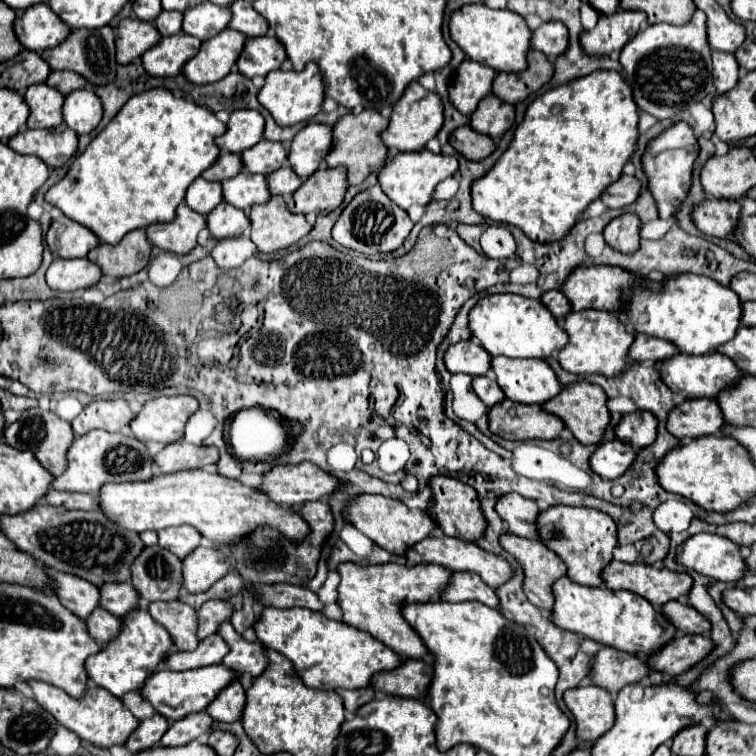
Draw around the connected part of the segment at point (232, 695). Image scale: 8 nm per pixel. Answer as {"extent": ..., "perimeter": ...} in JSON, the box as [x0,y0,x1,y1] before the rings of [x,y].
{"extent":[207,681,245,723],"perimeter":[[[239,681],[231,683],[229,687],[225,687],[215,701],[207,707],[207,711],[211,713],[211,717],[219,723],[233,723],[239,721],[245,709],[245,689],[241,687]]]}

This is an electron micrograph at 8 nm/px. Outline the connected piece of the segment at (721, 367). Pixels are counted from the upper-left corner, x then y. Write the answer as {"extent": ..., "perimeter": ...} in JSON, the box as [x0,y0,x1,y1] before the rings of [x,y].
{"extent":[659,353,743,399],"perimeter":[[[677,353],[665,361],[661,361],[659,365],[659,373],[661,373],[661,381],[673,391],[673,393],[681,393],[685,399],[695,399],[695,397],[715,397],[721,389],[731,387],[737,379],[743,377],[743,373],[737,369],[737,365],[721,355],[721,353],[709,353],[705,357],[693,357],[693,355],[685,355],[685,353]]]}

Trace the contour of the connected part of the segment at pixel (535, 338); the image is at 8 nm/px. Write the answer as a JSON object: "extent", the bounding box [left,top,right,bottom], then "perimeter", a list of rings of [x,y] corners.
{"extent":[469,293,567,359],"perimeter":[[[493,293],[477,301],[469,311],[469,329],[489,355],[521,357],[521,359],[543,359],[553,351],[559,351],[567,343],[567,333],[557,325],[557,319],[541,305],[529,297],[511,293]]]}

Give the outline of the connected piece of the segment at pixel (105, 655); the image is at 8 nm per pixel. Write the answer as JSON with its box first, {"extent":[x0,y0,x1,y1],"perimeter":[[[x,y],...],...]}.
{"extent":[87,609,175,693],"perimeter":[[[137,609],[123,617],[121,633],[107,643],[97,655],[87,659],[87,673],[99,687],[113,693],[129,693],[139,691],[149,675],[157,671],[157,667],[165,661],[165,657],[173,651],[175,643],[171,635],[157,623],[145,609]]]}

